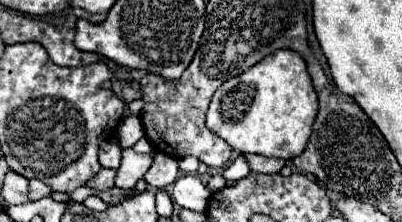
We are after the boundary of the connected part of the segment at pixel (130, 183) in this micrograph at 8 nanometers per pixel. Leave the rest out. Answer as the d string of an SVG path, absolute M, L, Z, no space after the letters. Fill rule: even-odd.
M125 149L125 157L115 175L115 187L133 189L135 183L149 171L153 159L155 159L155 151L143 155L143 153L135 153L133 149Z

